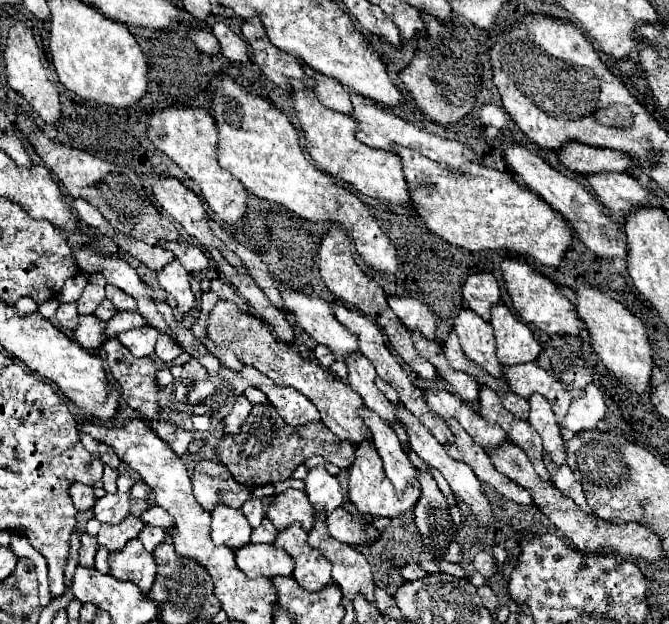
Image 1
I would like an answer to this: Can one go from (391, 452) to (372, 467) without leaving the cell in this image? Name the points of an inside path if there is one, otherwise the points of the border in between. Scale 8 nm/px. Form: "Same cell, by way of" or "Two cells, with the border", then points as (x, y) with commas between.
Two cells, with the border (371, 439), (378, 454), (382, 457), (384, 472), (392, 481), (397, 492), (404, 492), (410, 482), (416, 481)

